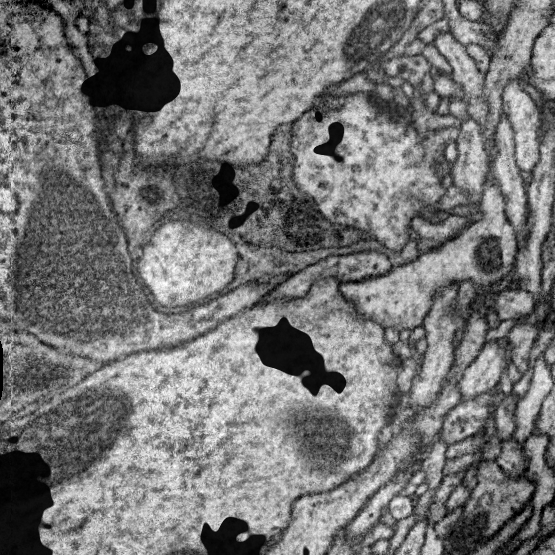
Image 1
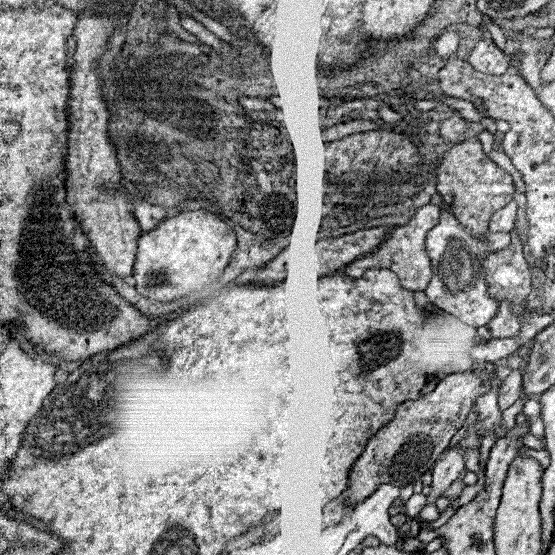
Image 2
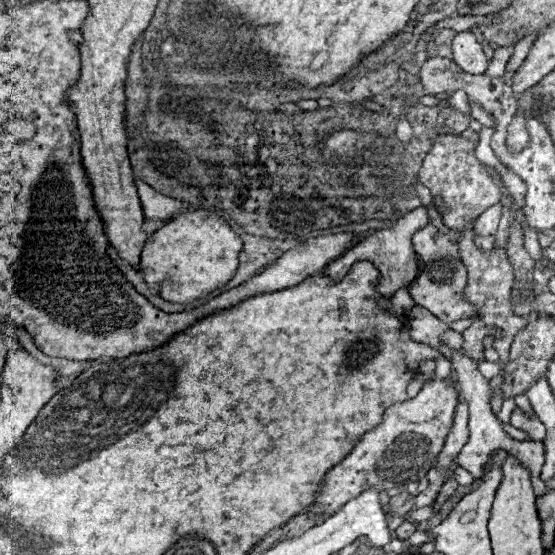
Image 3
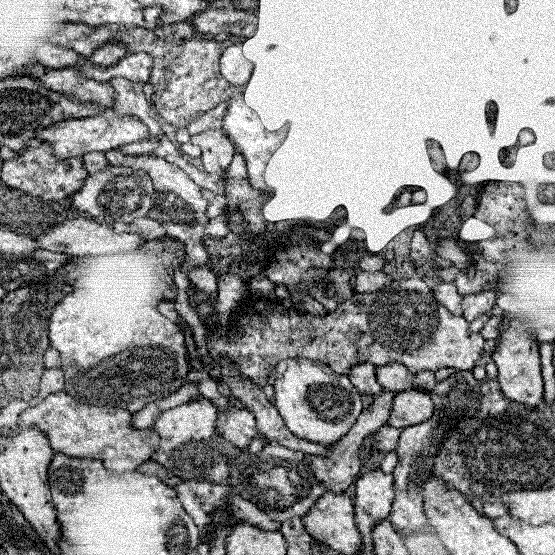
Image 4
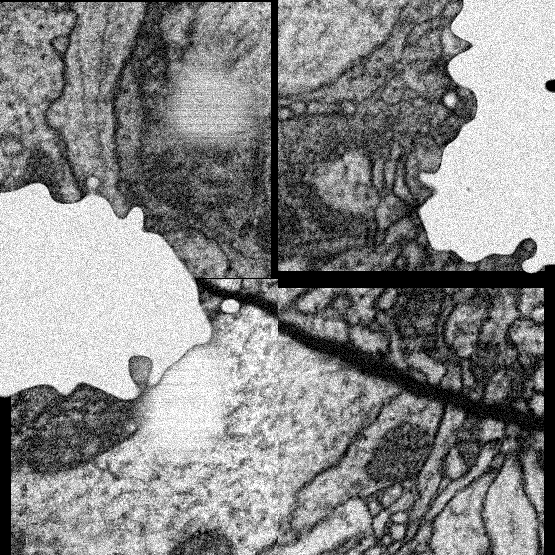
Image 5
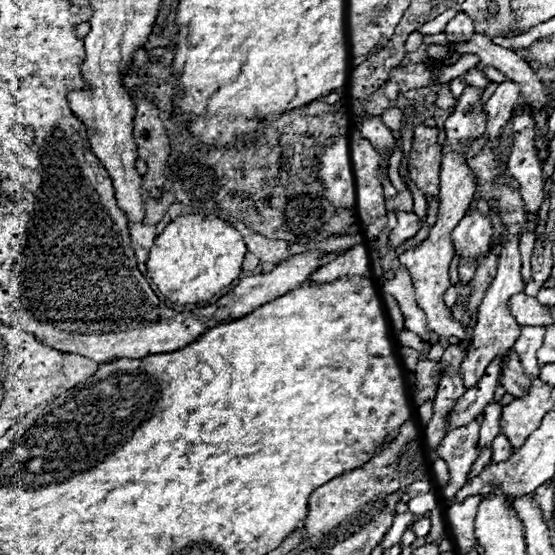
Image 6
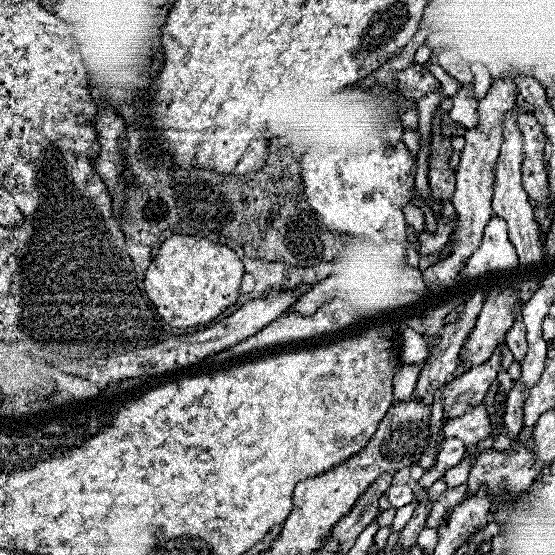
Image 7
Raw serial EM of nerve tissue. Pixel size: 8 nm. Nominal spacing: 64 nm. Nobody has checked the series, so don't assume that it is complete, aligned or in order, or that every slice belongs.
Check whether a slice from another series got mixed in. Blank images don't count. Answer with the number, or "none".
4

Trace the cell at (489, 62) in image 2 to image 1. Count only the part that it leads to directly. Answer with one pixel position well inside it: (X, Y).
(471, 10)

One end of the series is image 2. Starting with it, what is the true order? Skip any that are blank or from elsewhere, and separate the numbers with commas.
2, 3, 5, 6, 7, 1

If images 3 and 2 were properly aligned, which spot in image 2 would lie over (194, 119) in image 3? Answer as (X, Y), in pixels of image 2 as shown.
(180, 118)

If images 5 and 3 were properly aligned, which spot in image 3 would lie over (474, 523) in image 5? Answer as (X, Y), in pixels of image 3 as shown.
(479, 530)

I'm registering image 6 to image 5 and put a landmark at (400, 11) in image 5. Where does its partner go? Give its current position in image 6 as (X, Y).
(401, 13)

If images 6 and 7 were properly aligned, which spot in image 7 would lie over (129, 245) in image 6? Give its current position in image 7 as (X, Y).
(126, 263)

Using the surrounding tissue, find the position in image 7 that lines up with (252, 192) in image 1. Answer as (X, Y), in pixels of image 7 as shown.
(256, 208)

